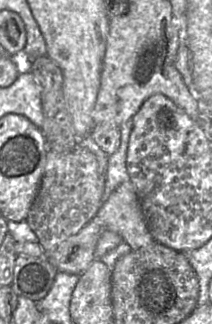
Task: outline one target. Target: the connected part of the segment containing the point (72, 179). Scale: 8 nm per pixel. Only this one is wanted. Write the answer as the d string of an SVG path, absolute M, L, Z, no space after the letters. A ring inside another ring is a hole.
M82 141L68 153L47 150L40 187L26 218L45 253L53 252L90 222L102 205L105 182L96 156Z

